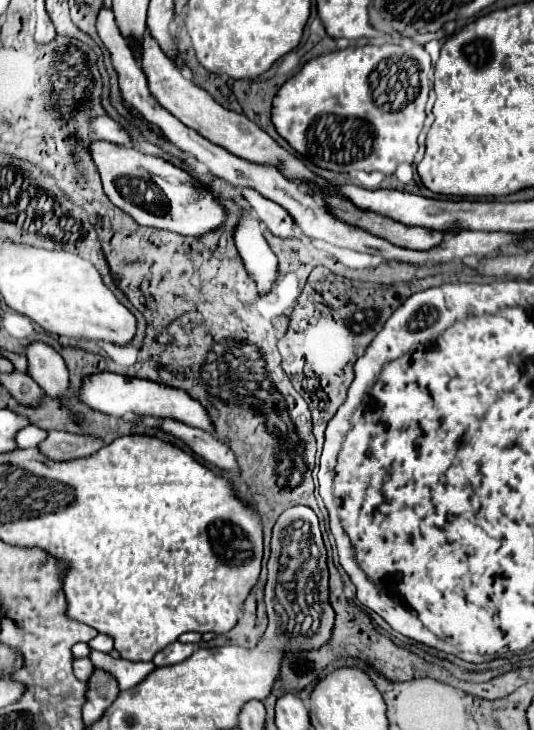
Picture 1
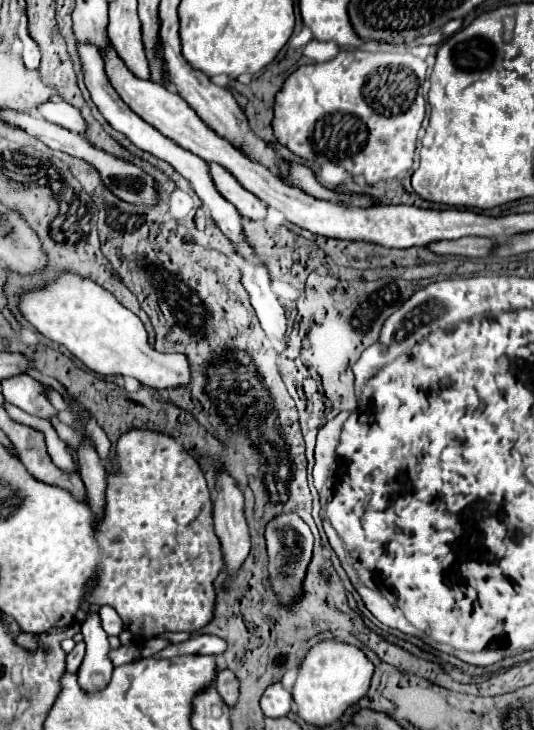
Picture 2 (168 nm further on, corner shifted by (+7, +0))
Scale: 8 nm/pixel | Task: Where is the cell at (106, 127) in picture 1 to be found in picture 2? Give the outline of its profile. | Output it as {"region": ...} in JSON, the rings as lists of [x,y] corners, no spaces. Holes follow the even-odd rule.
{"region":[[[50,102],[40,106],[40,116],[44,116],[50,122],[56,122],[58,126],[64,126],[70,132],[84,134],[88,124],[84,116],[80,116],[80,110],[68,102]]]}

